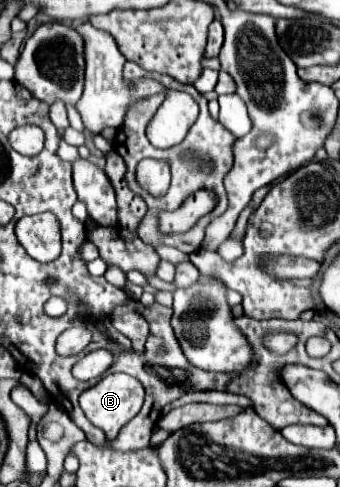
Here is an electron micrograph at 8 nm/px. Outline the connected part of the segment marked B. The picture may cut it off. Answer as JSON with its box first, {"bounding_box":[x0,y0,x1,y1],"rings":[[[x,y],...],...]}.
{"bounding_box":[79,373,143,443],"rings":[[[113,373],[113,375],[105,375],[95,387],[91,387],[89,391],[85,391],[79,397],[81,409],[87,415],[87,419],[91,419],[93,425],[97,425],[105,431],[107,443],[111,439],[117,437],[117,431],[123,423],[127,423],[131,417],[135,417],[135,413],[141,409],[143,405],[143,385],[139,381],[135,381],[131,375],[125,373]]]}

